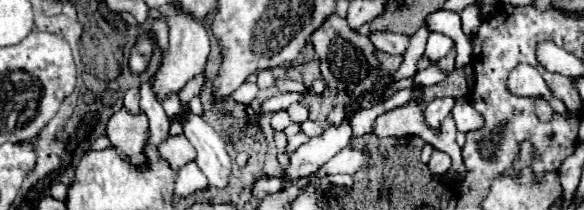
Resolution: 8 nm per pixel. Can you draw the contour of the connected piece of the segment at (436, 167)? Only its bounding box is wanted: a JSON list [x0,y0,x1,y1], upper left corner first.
[428,151,452,175]

